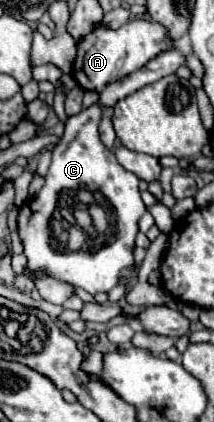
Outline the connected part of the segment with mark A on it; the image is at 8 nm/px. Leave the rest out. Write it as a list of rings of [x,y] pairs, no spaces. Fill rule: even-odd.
[[[133,19],[119,29],[107,29],[99,25],[77,45],[77,59],[73,67],[75,81],[89,91],[103,91],[109,83],[127,77],[129,73],[143,67],[147,61],[155,59],[155,55],[173,49],[173,41],[169,31],[151,19]]]

